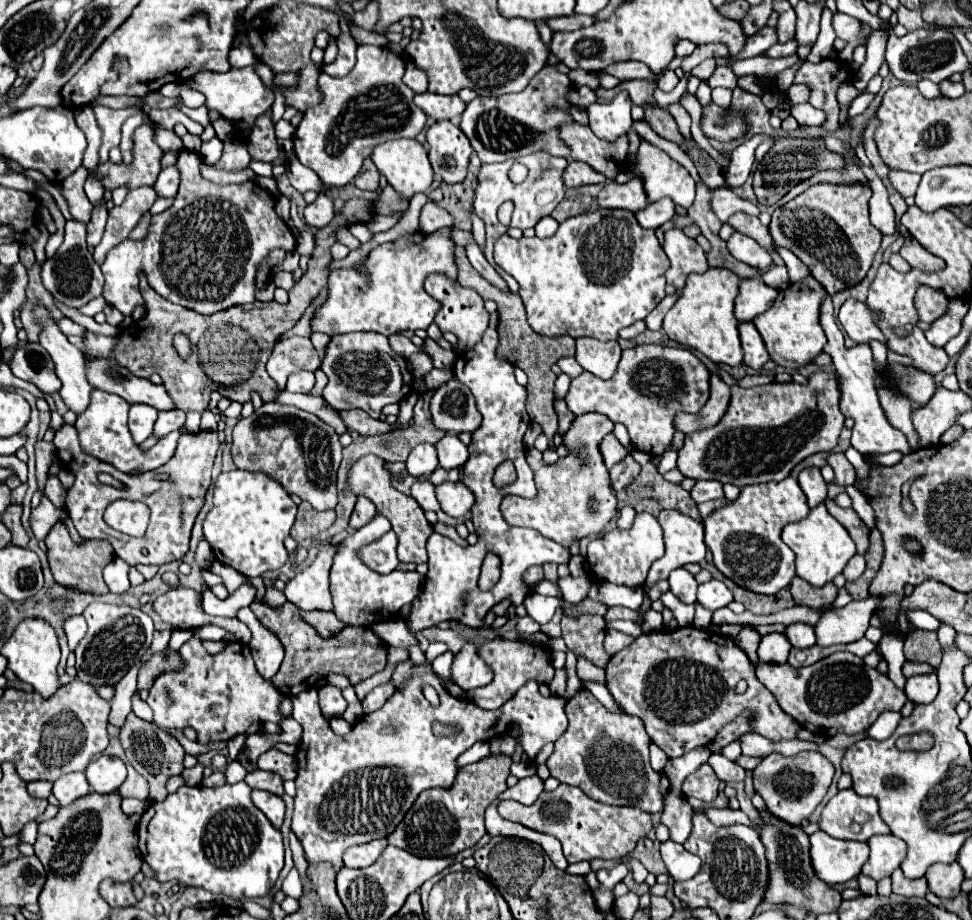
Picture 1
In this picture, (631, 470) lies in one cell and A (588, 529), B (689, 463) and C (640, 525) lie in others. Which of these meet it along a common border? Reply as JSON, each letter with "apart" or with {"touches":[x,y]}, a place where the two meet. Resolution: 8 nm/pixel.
{"A":{"touches":[610,480]},"B":"apart","C":"apart"}

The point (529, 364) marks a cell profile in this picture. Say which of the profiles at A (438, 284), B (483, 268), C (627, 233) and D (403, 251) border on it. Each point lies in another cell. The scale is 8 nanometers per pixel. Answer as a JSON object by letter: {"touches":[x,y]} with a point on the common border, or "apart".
{"A":{"touches":[471,288]},"B":{"touches":[481,275]},"C":{"touches":[533,328]},"D":{"touches":[456,262]}}

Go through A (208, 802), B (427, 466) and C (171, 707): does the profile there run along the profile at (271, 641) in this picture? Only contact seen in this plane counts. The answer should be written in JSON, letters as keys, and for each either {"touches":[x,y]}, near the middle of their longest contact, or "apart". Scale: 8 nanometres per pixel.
{"A":"apart","B":"apart","C":{"touches":[254,663]}}

